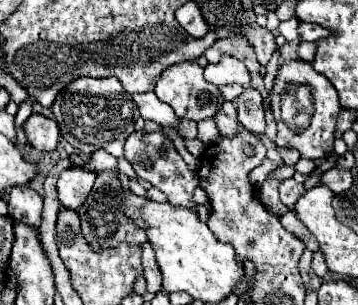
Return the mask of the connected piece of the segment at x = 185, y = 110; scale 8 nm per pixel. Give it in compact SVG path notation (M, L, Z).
M189 60L189 62L181 62L177 66L169 66L161 78L157 80L157 86L155 86L155 94L161 102L167 102L175 114L179 118L189 118L189 120L195 120L195 122L201 122L205 118L211 118L217 114L217 106L219 106L219 88L215 84L209 84L205 78L203 78L203 68L195 62L195 60Z

